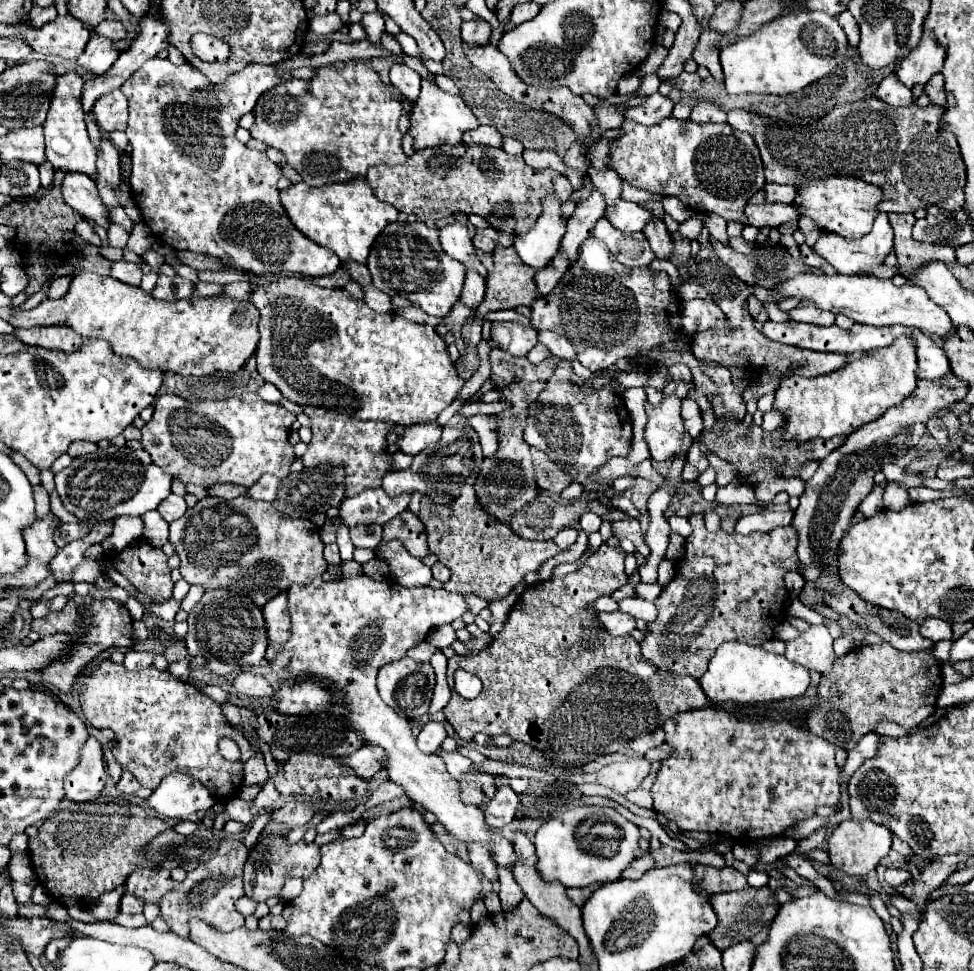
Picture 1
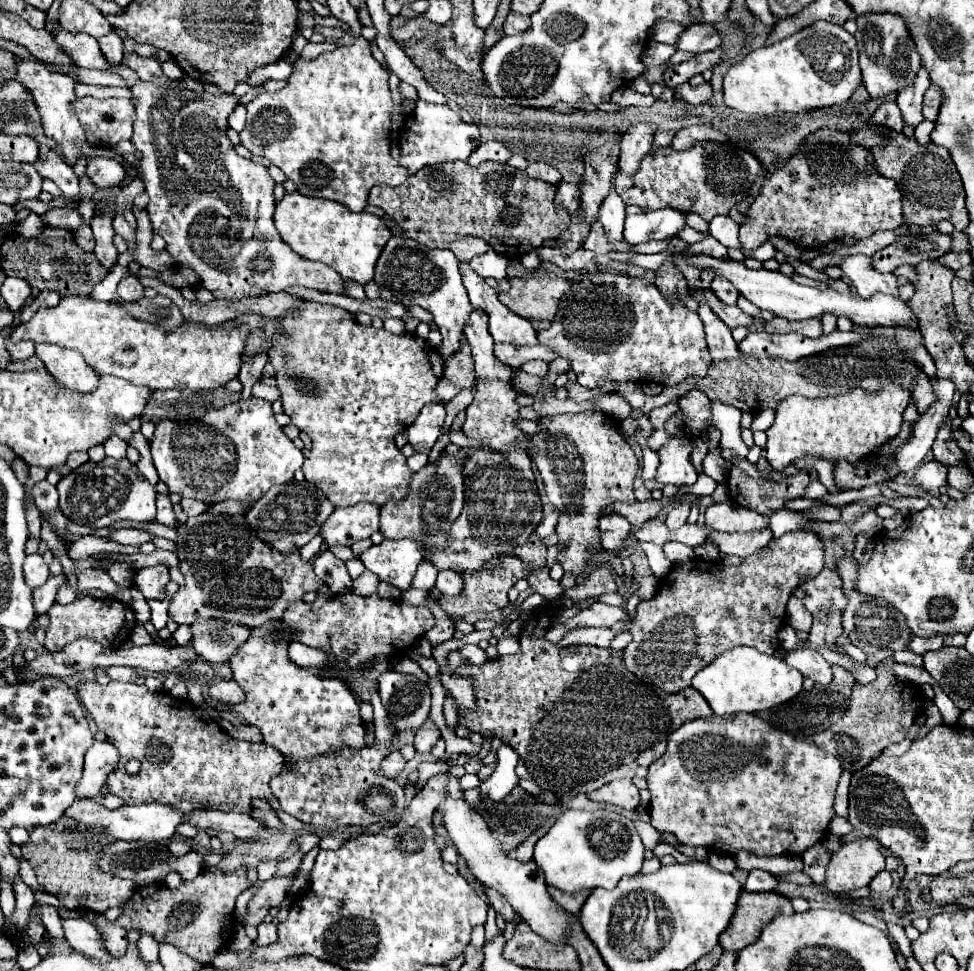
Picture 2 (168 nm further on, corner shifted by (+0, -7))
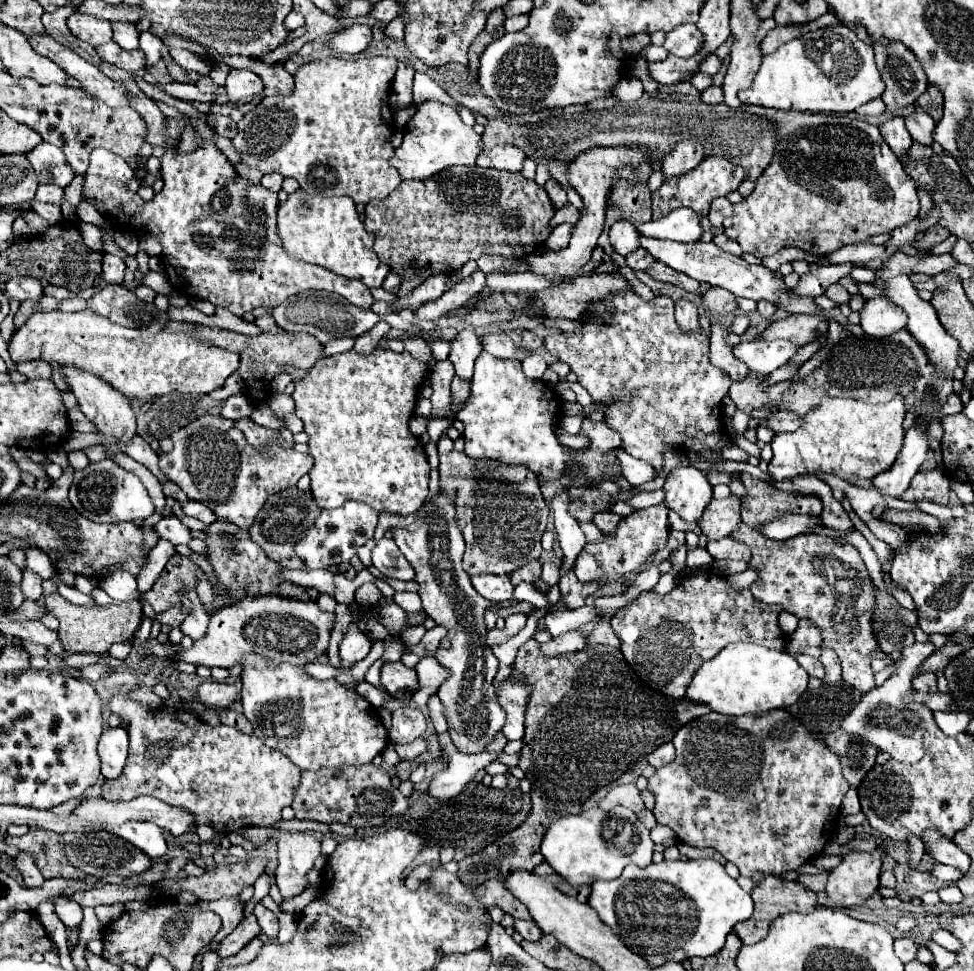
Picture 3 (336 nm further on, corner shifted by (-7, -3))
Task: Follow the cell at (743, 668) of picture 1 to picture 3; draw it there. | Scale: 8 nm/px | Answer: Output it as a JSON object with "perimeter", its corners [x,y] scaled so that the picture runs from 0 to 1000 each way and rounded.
{"perimeter":[[[753,662],[753,664],[746,664],[742,670],[738,670],[736,677],[732,677],[730,681],[724,681],[720,685],[720,689],[714,693],[703,718],[709,722],[716,722],[716,724],[724,724],[732,732],[742,734],[742,736],[783,734],[783,732],[814,726],[822,718],[822,714],[829,710],[829,701],[831,701],[829,691],[808,670],[794,670],[783,664],[775,664],[775,662]]]}

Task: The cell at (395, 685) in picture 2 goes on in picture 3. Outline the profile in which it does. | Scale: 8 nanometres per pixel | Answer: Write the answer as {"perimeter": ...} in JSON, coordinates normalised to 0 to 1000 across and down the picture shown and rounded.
{"perimeter":[[[412,681],[408,683],[395,683],[391,687],[391,703],[399,712],[399,716],[410,722],[412,726],[422,726],[424,714],[430,708],[428,691],[418,689]]]}

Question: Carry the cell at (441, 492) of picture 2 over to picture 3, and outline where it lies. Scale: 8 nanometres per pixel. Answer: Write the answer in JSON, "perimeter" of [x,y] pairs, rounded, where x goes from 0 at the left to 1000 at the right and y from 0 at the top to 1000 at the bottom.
{"perimeter":[[[451,506],[428,528],[430,532],[420,543],[401,545],[403,557],[426,586],[436,631],[447,637],[449,644],[461,648],[459,656],[463,664],[451,666],[447,673],[447,679],[461,691],[461,697],[449,712],[457,728],[461,757],[473,775],[494,775],[518,745],[518,730],[512,726],[506,710],[512,683],[498,660],[500,646],[496,642],[496,631],[504,621],[486,607],[482,592],[473,584],[477,557],[467,535],[465,514]]]}

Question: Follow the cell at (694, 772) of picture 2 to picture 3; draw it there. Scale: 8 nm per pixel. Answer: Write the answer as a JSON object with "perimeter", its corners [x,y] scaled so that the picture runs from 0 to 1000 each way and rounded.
{"perimeter":[[[798,730],[798,732],[787,732],[787,734],[777,734],[777,736],[761,736],[761,738],[728,734],[728,736],[722,736],[714,743],[707,743],[705,747],[701,747],[693,755],[691,767],[695,773],[693,782],[687,788],[675,792],[670,800],[666,800],[664,813],[672,819],[670,839],[672,839],[675,848],[689,852],[699,868],[705,868],[711,872],[732,872],[746,887],[755,889],[759,893],[761,901],[771,903],[775,897],[783,897],[785,901],[802,901],[806,897],[814,897],[822,889],[841,881],[845,876],[845,872],[855,864],[855,860],[859,856],[859,846],[863,841],[863,823],[868,821],[872,806],[866,800],[861,780],[853,771],[849,771],[845,765],[835,761],[833,755],[829,755],[829,751],[824,751],[824,747],[820,747],[820,743],[816,743],[816,738],[812,738],[808,732]]]}

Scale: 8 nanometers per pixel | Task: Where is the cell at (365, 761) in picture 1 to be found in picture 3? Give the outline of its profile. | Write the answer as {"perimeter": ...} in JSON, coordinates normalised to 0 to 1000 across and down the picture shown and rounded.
{"perimeter":[[[430,761],[430,763],[418,765],[418,767],[410,767],[410,769],[406,769],[408,778],[412,780],[412,784],[426,784],[426,780],[430,780],[436,771],[438,771],[436,761]]]}

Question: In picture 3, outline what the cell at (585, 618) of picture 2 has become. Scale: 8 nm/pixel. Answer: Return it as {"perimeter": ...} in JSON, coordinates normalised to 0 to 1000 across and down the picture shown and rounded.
{"perimeter":[[[597,625],[597,627],[570,627],[566,631],[560,633],[557,642],[560,642],[560,648],[570,656],[570,654],[576,654],[576,652],[582,652],[586,648],[594,648],[603,642],[609,642],[613,637],[613,627],[611,625]]]}

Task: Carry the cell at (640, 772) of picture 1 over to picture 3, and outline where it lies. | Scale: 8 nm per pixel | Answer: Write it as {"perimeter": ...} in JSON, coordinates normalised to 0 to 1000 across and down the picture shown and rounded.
{"perimeter":[[[652,806],[633,808],[615,825],[615,831],[619,831],[621,835],[627,835],[631,829],[646,831],[650,837],[656,837],[662,833],[660,823],[658,823],[658,815],[652,811]]]}

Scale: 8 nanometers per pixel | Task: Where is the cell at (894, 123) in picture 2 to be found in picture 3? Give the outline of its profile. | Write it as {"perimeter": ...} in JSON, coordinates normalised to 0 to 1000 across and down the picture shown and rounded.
{"perimeter":[[[923,118],[913,120],[909,127],[902,129],[902,135],[905,135],[907,143],[911,145],[911,149],[917,153],[917,158],[921,162],[927,160],[929,156],[933,156],[937,143],[935,143],[935,139],[929,133],[929,123],[927,120],[923,120]]]}

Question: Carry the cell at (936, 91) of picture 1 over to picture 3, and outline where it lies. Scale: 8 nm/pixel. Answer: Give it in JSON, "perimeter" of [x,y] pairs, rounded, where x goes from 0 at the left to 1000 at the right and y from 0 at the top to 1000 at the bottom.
{"perimeter":[[[954,88],[952,94],[941,102],[941,108],[950,112],[950,116],[954,116],[960,125],[966,125],[966,116],[968,116],[968,96],[962,88]]]}

